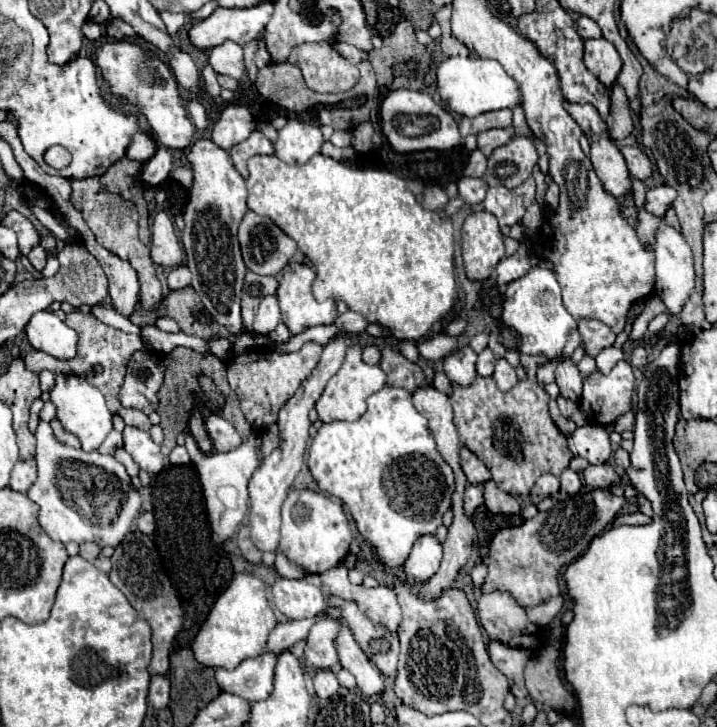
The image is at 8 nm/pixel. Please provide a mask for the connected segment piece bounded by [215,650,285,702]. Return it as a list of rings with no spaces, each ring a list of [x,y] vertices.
[[[281,650],[281,652],[265,652],[265,654],[257,656],[257,658],[247,658],[235,670],[217,668],[215,670],[215,680],[217,680],[221,690],[227,690],[227,692],[231,692],[235,696],[241,696],[243,700],[249,700],[249,702],[265,700],[265,698],[269,698],[269,694],[273,690],[273,670],[275,670],[275,664],[277,664],[277,660],[279,660],[279,656],[283,652],[285,650]]]

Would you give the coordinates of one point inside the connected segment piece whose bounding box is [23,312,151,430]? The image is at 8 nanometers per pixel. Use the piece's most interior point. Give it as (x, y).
(103, 352)

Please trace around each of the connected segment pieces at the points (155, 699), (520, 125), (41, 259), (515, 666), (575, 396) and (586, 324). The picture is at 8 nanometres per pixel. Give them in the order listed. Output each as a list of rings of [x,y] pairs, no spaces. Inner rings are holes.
[[[153,676],[151,686],[149,686],[149,704],[153,708],[167,708],[170,702],[171,685],[167,676]]]
[[[517,104],[517,106],[513,108],[513,132],[515,132],[515,134],[531,136],[529,126],[527,126],[527,122],[525,122],[525,112],[523,112],[521,104]]]
[[[35,246],[35,248],[29,252],[27,258],[29,258],[29,262],[33,264],[33,268],[35,268],[37,272],[41,272],[41,270],[45,268],[45,262],[47,262],[47,260],[45,260],[45,250],[43,250],[41,246]]]
[[[489,640],[487,652],[491,656],[491,662],[509,678],[511,692],[521,696],[521,692],[523,692],[523,668],[525,668],[525,662],[529,660],[529,656],[533,654],[533,650],[513,648],[513,646],[505,646],[503,642]]]
[[[565,358],[563,362],[557,364],[557,368],[555,368],[555,382],[561,388],[561,396],[563,398],[569,398],[573,402],[577,402],[581,398],[583,378],[581,378],[579,370],[575,368],[575,364],[571,362],[571,358]]]
[[[579,320],[577,322],[581,326],[581,344],[585,346],[585,354],[587,356],[597,356],[603,348],[611,346],[615,342],[615,334],[611,332],[609,326],[605,326],[603,322],[597,320]]]

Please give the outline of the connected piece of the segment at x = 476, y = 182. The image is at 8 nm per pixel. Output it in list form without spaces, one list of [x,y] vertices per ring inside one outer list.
[[[461,178],[457,182],[457,188],[459,188],[459,196],[469,206],[481,204],[483,198],[485,198],[485,192],[487,192],[487,186],[485,186],[485,182],[481,178]]]

